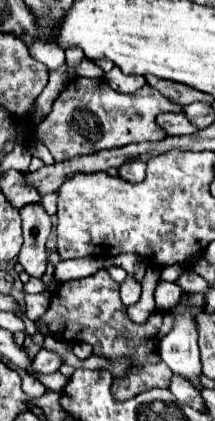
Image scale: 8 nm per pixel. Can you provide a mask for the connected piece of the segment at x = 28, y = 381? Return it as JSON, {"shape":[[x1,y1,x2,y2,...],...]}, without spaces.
{"shape":[[25,374,22,377,22,390,31,398,39,398,42,392,46,391,46,388,31,375]]}

